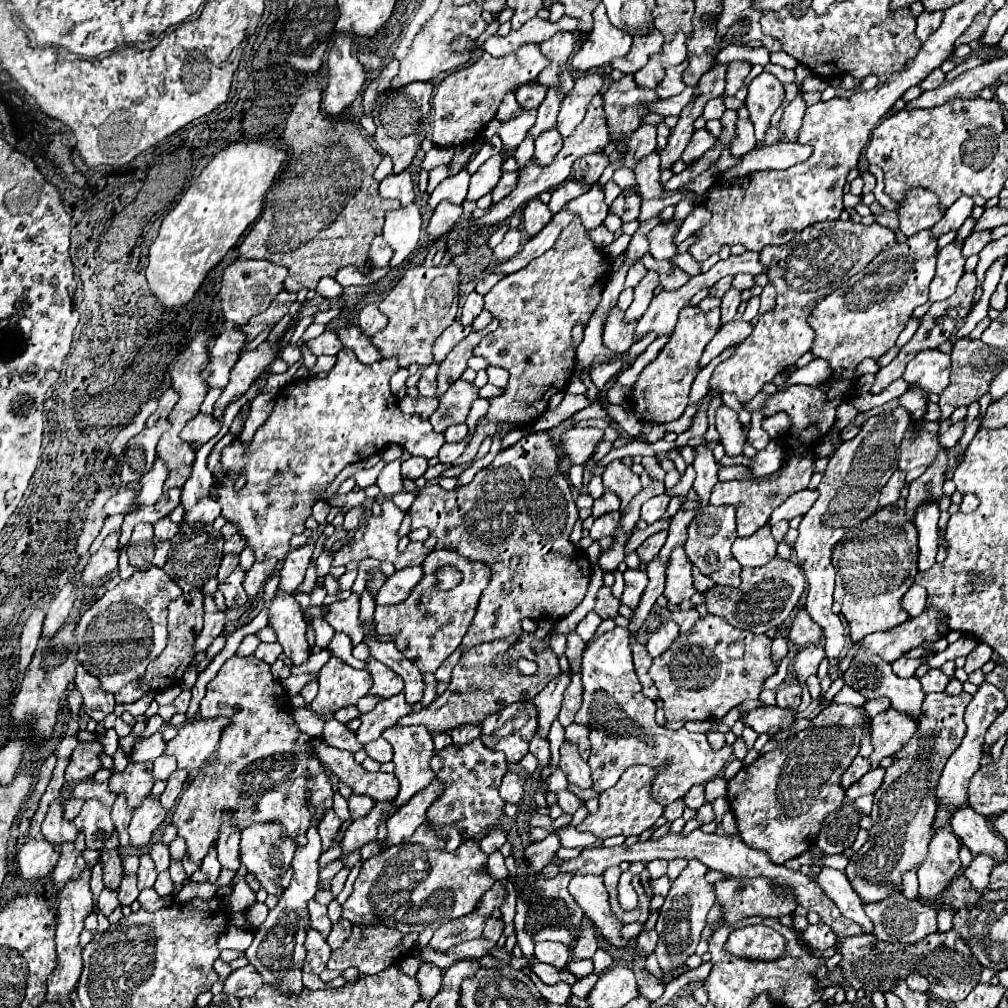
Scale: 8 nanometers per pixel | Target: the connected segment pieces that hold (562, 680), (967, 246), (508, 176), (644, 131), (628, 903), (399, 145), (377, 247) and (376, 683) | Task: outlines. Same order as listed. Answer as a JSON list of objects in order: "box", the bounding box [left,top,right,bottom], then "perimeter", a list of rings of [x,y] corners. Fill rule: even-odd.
[{"box":[533,673,571,739],"perimeter":[[[561,673],[557,679],[553,679],[535,699],[533,705],[537,709],[537,735],[547,739],[551,723],[557,719],[559,709],[561,709],[561,699],[563,691],[569,685],[569,675],[571,673]]]},{"box":[961,231,991,259],"perimeter":[[[973,231],[973,233],[965,239],[965,243],[963,243],[963,247],[961,247],[961,255],[963,255],[965,259],[971,257],[971,255],[977,255],[989,241],[991,241],[989,231]]]},{"box":[493,171,519,203],"perimeter":[[[511,171],[511,173],[503,173],[503,177],[499,179],[499,183],[497,183],[497,187],[493,189],[493,201],[495,203],[499,203],[501,199],[505,199],[515,187],[517,187],[517,179],[519,179],[519,175],[517,175],[517,171]]]},{"box":[623,125,657,169],"perimeter":[[[641,125],[641,129],[637,129],[629,139],[627,139],[627,151],[625,151],[625,159],[623,165],[629,169],[635,169],[635,165],[645,159],[649,153],[653,153],[657,149],[657,141],[655,141],[655,125]]]},{"box":[619,863,645,911],"perimeter":[[[631,863],[629,869],[623,871],[621,877],[619,877],[619,905],[621,905],[625,911],[637,907],[637,893],[635,893],[635,889],[633,889],[633,885],[631,885],[631,879],[633,879],[633,875],[641,873],[643,869],[645,869],[643,863]]]},{"box":[373,83,433,173],"perimeter":[[[413,83],[405,85],[397,91],[387,91],[381,95],[373,109],[373,119],[377,125],[375,141],[379,149],[393,159],[393,173],[405,171],[411,161],[415,159],[417,151],[421,149],[421,141],[425,139],[429,131],[429,115],[431,115],[431,93],[433,85],[431,83]]]},{"box":[368,237,392,268],"perimeter":[[[375,237],[371,243],[368,256],[375,268],[383,268],[392,258],[392,249],[383,241],[383,237]]]},{"box":[367,659,403,699],"perimeter":[[[367,659],[367,671],[373,677],[373,687],[369,693],[375,693],[375,695],[381,695],[383,699],[387,699],[387,697],[403,691],[401,677],[393,669],[389,669],[387,665],[373,661],[373,659]]]}]

